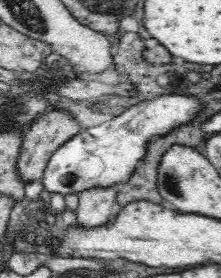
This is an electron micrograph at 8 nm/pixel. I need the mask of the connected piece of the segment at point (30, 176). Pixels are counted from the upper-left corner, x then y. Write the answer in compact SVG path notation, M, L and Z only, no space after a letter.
M65 109L49 111L31 123L17 161L17 173L23 185L41 181L53 153L75 135L79 135L79 121Z

